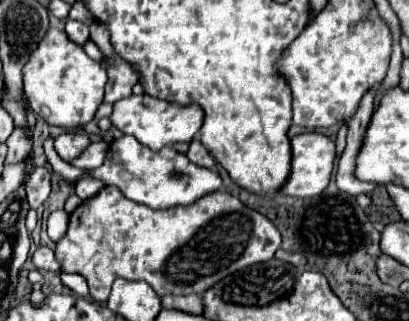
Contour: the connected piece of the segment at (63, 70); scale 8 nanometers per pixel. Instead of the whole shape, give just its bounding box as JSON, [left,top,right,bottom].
[23,27,107,129]

